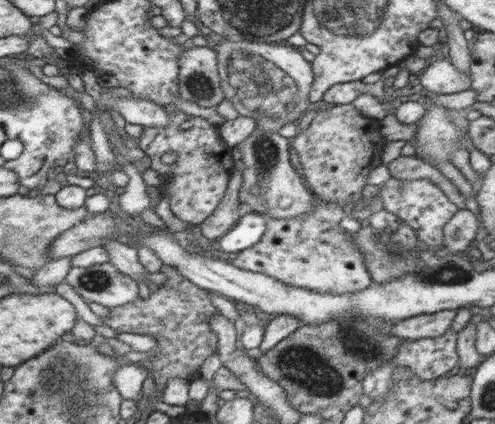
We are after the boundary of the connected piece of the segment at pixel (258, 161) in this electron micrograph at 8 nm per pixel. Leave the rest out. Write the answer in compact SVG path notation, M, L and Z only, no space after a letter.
M254 130L236 149L240 150L244 162L243 182L238 192L238 202L246 204L251 212L258 212L266 218L296 217L314 209L314 194L304 187L302 176L290 162L288 140L279 132L263 133Z

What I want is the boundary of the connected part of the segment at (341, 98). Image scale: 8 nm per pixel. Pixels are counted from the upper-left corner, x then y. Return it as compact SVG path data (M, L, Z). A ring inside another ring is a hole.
M362 80L334 84L323 95L322 100L326 106L336 106L352 103L355 98L362 94L370 94L376 97L379 101L384 101L385 84L382 80L374 84L364 83Z

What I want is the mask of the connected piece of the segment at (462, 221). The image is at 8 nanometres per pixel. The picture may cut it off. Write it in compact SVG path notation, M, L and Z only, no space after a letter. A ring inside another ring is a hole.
M460 209L444 228L443 246L450 253L464 254L475 242L478 221L468 209Z

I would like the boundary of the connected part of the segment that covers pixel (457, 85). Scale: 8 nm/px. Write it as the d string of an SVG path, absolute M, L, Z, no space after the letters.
M438 55L422 71L420 84L426 94L455 94L471 88L470 73L456 69L450 58Z

